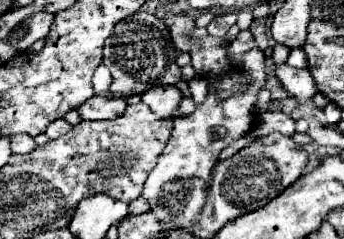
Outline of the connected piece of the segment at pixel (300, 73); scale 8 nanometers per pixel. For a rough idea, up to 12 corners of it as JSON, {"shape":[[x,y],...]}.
{"shape":[[275,68],[285,90],[301,102],[317,92],[309,70]]}

